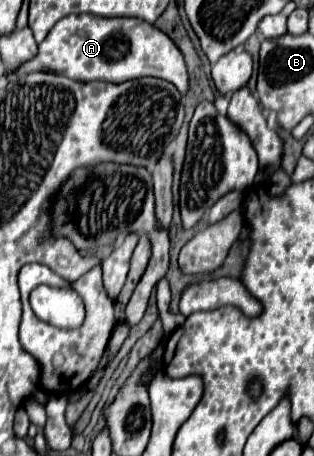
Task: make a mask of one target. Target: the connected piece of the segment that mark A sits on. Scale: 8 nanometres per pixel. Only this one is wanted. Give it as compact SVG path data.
M66 16L64 20L58 20L54 28L48 32L48 36L40 42L36 58L32 58L28 64L24 64L26 72L54 72L64 74L66 78L78 80L78 82L110 82L110 84L122 84L124 80L136 80L142 76L154 76L164 78L172 82L182 94L188 90L188 72L184 58L176 44L160 32L152 24L144 24L142 20L124 20L124 18L100 18L100 16Z

